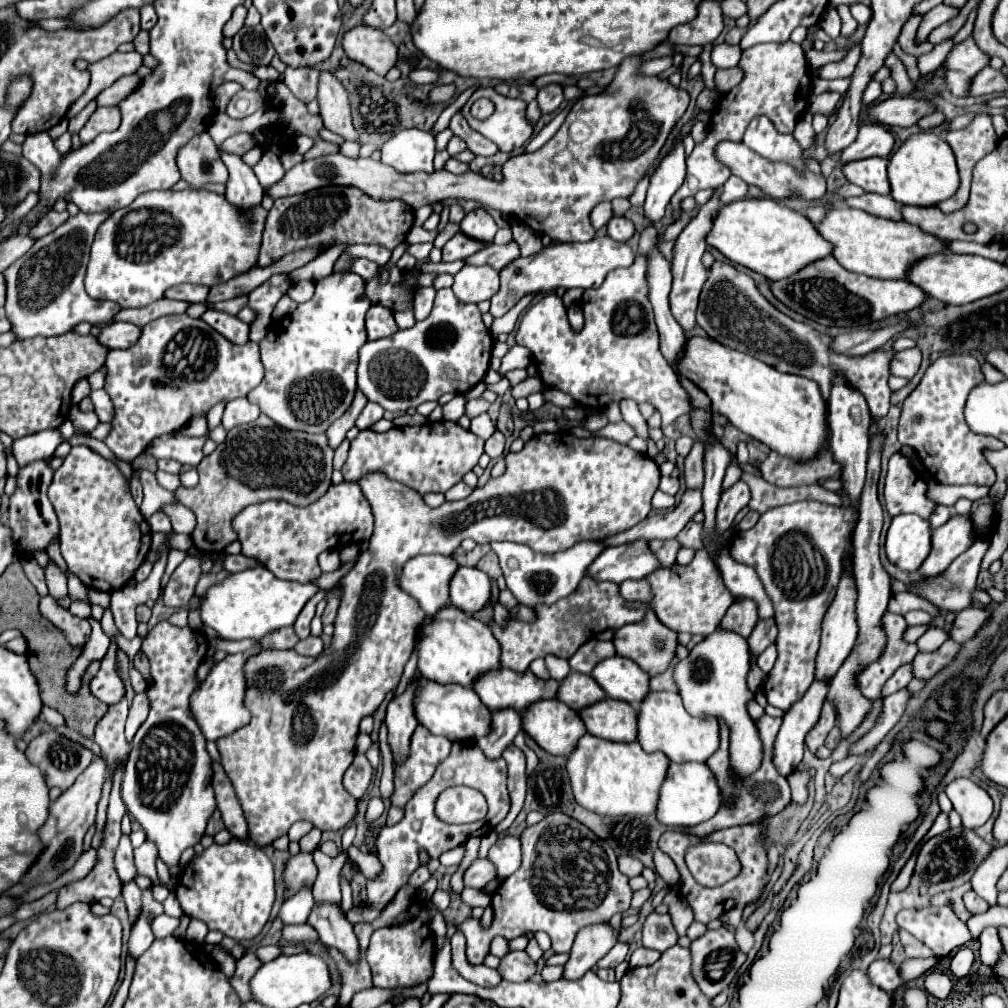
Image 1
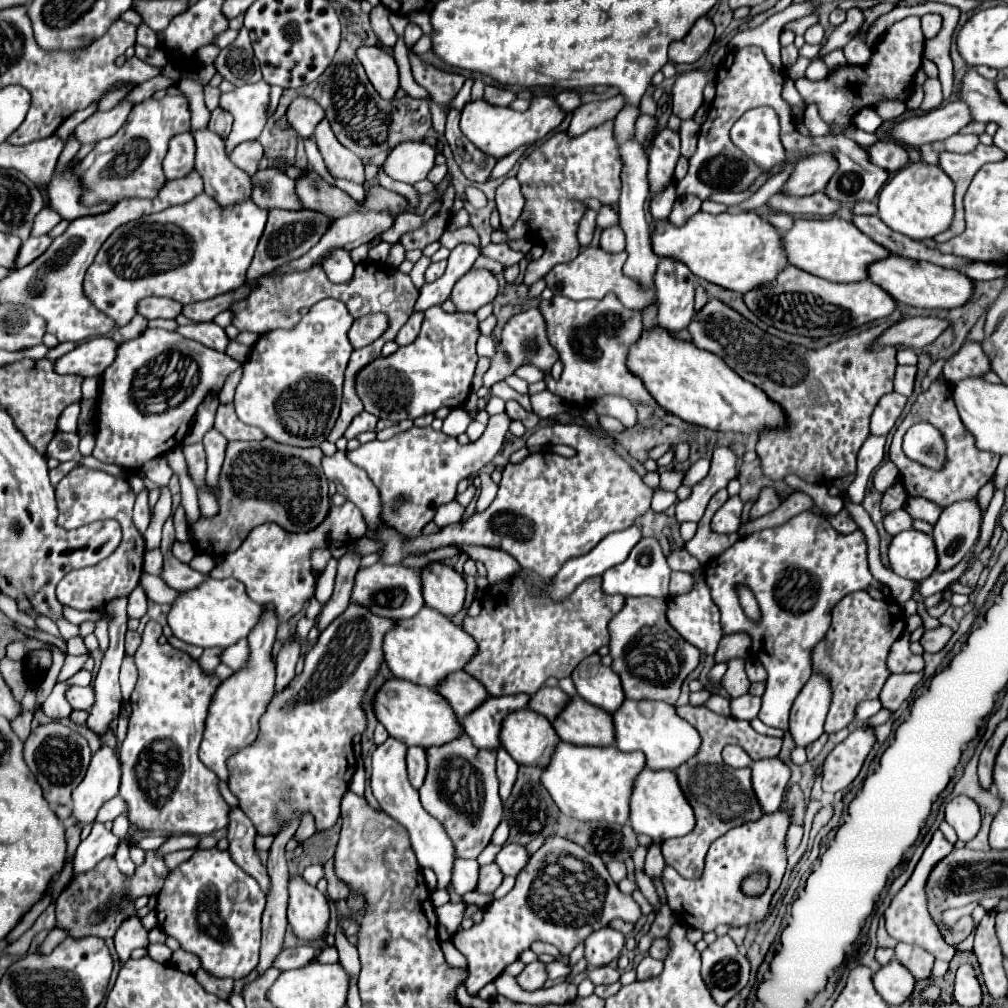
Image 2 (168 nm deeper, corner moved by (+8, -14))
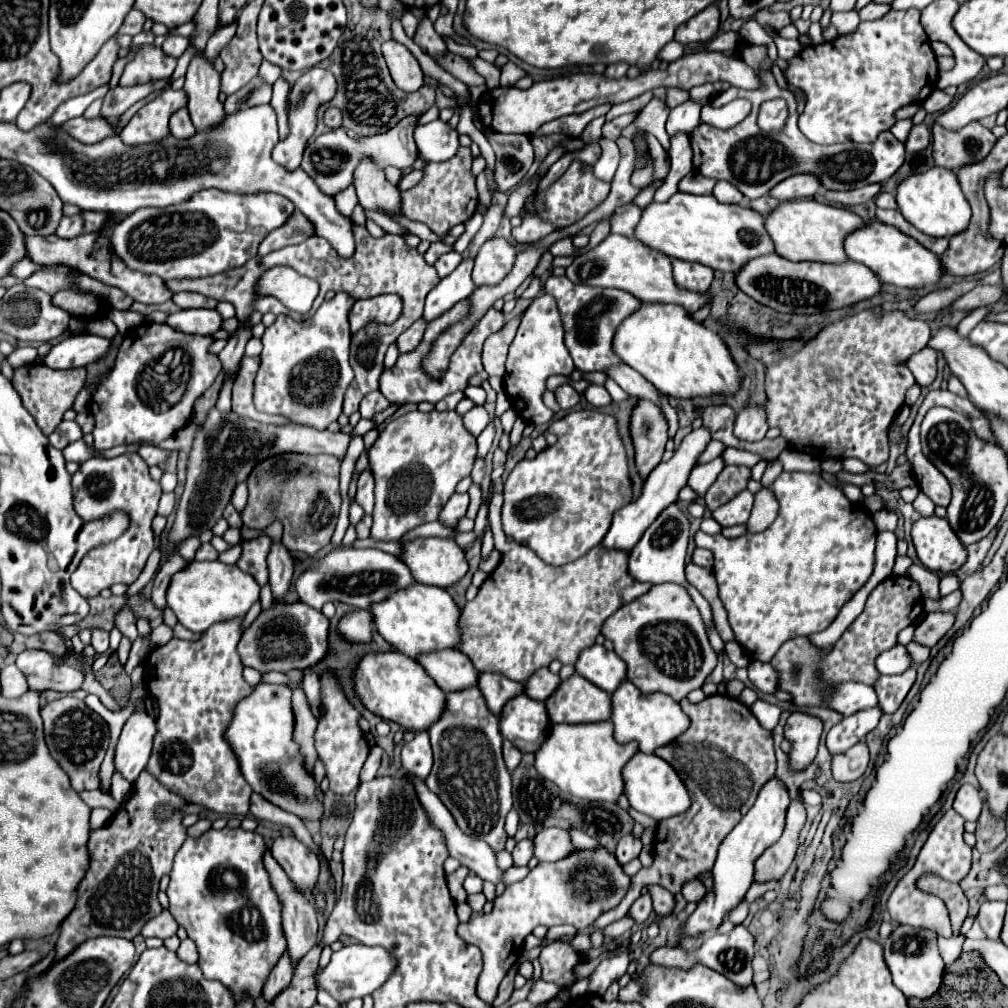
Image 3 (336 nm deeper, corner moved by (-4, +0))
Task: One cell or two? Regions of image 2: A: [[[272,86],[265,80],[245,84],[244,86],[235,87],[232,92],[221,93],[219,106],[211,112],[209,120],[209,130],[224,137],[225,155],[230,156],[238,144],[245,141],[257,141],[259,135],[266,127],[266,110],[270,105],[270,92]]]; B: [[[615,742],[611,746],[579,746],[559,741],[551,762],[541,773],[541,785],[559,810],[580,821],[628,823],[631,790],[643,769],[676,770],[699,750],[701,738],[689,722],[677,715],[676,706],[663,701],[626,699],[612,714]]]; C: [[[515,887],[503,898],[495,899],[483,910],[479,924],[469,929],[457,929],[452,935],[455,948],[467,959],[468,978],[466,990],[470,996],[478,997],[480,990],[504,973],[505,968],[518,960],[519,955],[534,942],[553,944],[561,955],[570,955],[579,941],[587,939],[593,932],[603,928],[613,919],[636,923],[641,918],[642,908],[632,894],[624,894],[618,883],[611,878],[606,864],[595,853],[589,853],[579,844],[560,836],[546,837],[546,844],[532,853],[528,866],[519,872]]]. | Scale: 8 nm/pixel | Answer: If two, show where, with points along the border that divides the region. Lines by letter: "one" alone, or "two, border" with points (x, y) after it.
A: two, border (218, 107), (224, 109), (233, 118), (231, 129), (225, 138)
B: two, border (614, 744), (623, 751), (639, 750), (645, 757), (646, 767)
C: one

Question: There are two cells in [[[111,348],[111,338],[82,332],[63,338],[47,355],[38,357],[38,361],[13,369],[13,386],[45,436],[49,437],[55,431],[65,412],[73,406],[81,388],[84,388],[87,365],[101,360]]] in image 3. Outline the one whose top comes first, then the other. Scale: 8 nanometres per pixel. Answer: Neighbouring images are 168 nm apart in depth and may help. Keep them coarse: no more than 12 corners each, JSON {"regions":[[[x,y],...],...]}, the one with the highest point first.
{"regions":[[[82,332],[63,338],[38,361],[55,370],[87,367],[111,338]],[[36,361],[12,383],[50,436],[84,388],[86,367]]]}

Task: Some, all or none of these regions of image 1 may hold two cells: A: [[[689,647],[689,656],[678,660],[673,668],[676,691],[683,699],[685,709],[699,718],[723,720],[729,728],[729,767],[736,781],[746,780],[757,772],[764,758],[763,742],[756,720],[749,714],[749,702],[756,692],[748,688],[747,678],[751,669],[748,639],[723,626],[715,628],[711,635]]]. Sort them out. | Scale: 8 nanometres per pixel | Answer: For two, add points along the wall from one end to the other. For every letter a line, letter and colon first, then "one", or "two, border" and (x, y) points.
A: one

